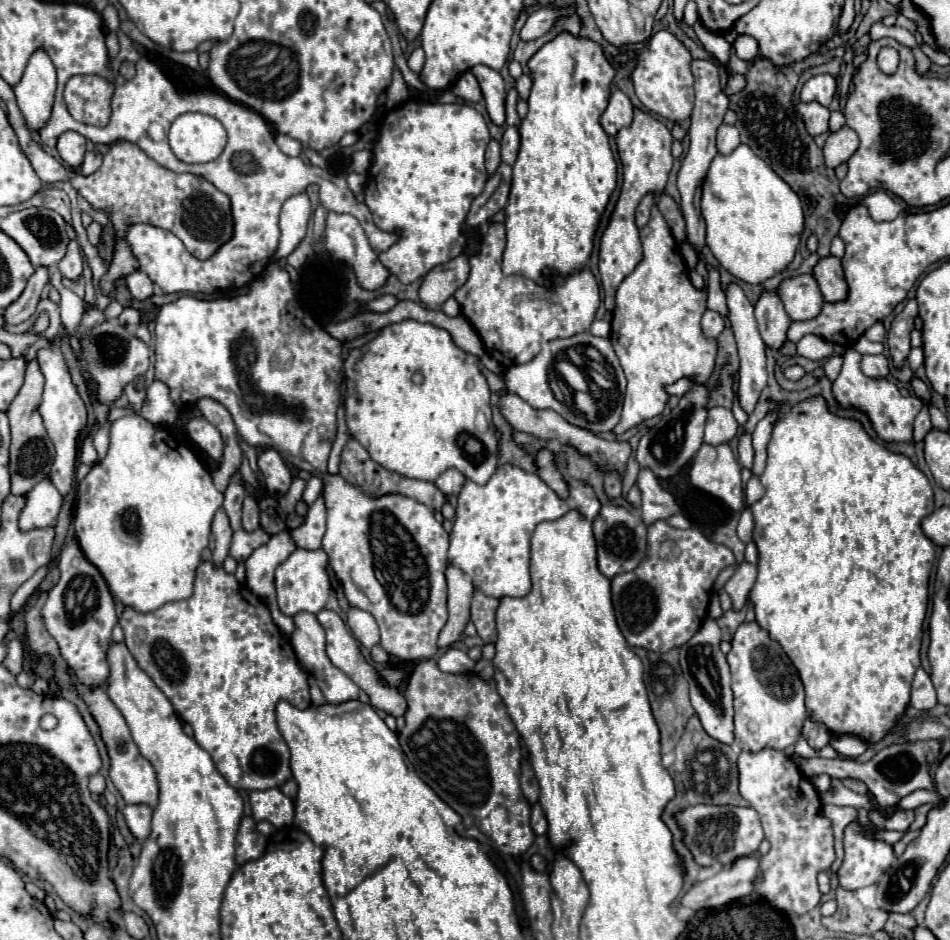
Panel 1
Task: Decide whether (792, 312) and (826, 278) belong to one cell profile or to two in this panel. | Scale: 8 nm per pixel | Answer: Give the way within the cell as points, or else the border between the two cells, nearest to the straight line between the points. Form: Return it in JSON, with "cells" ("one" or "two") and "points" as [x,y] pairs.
{"cells":"two","points":[[812,274],[813,278],[815,278],[815,280],[817,281],[819,290],[821,291],[823,298],[826,301]]}

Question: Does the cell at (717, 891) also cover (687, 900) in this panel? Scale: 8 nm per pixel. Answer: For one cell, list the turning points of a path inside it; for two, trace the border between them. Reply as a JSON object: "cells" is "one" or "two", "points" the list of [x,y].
{"cells":"one","points":[[702,897]]}

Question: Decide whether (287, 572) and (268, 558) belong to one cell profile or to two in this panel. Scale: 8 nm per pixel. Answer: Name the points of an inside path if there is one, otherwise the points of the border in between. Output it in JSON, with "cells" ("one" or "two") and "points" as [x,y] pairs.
{"cells":"two","points":[[293,617],[285,616],[277,606],[275,572],[295,552],[296,547]]}

